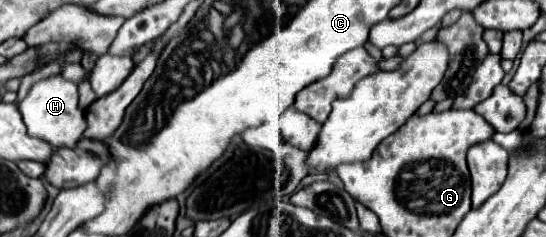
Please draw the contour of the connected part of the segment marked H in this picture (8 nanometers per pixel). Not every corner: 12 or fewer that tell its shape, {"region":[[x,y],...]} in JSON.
{"region":[[36,82],[18,108],[28,134],[76,146],[88,124],[78,86]]}

